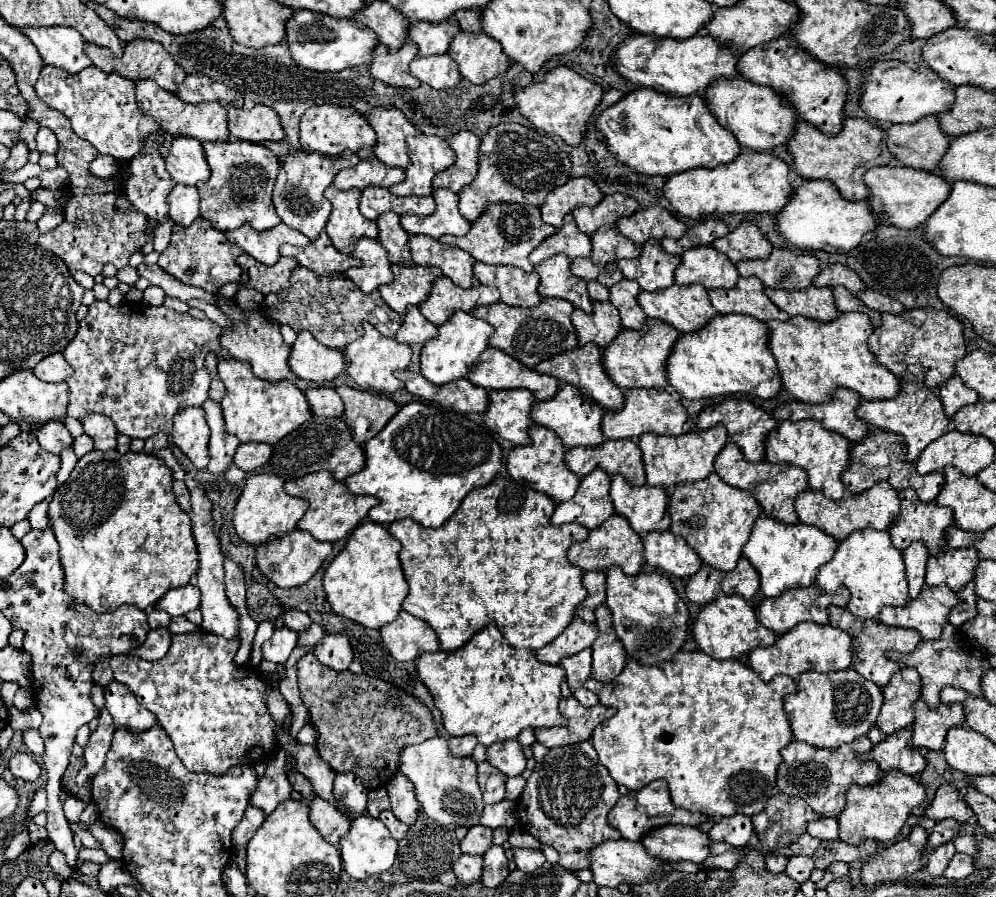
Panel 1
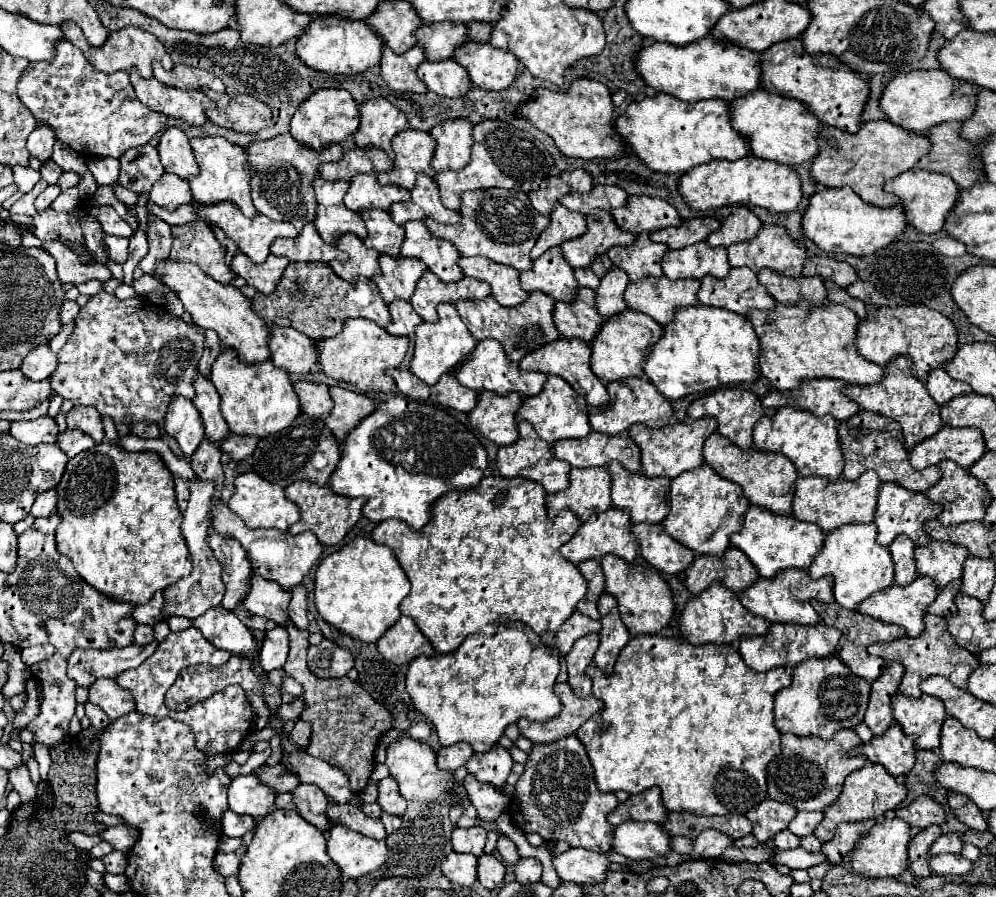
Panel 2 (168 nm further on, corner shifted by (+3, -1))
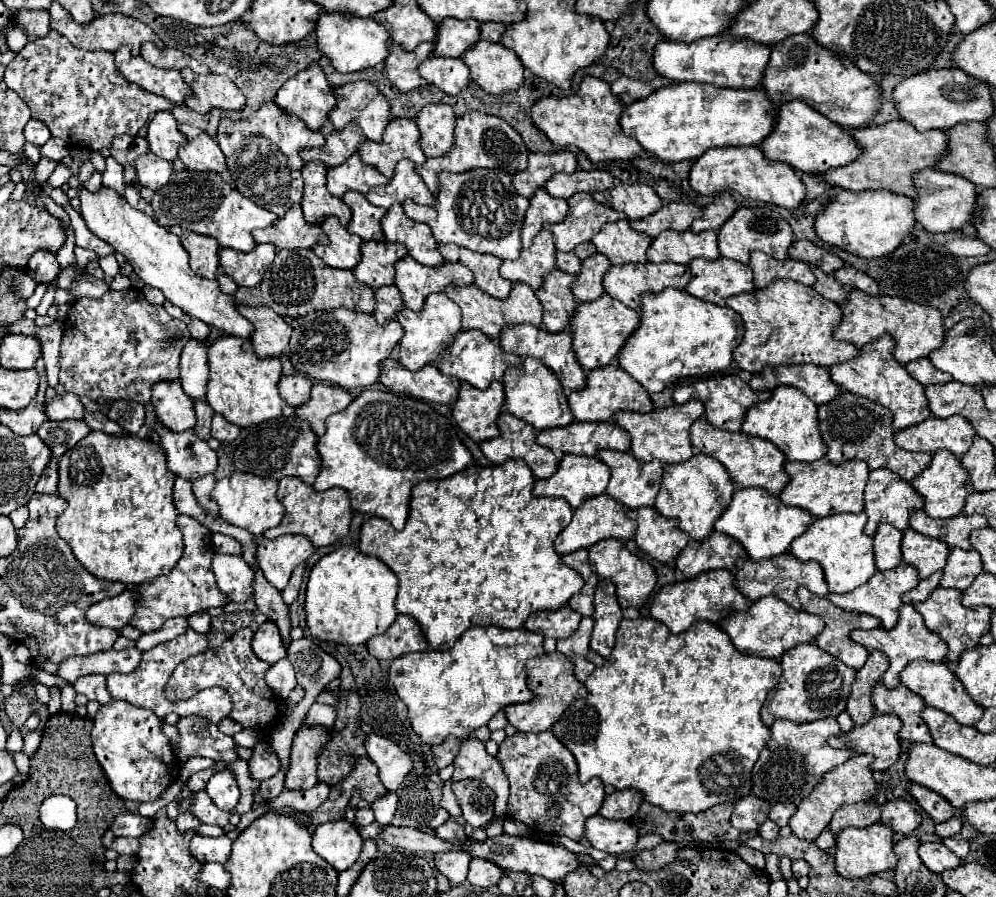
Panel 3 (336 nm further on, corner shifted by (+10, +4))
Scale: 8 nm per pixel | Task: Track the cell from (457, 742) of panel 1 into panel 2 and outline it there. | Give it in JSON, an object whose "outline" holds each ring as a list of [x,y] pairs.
{"outline":[[[457,742],[457,744],[453,744],[449,748],[441,748],[437,752],[437,766],[441,770],[451,770],[453,772],[453,770],[461,768],[471,758],[471,754],[473,754],[473,750],[467,742]]]}

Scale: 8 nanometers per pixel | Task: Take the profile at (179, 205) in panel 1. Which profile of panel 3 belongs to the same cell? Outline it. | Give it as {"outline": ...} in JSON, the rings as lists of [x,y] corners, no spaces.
{"outline":[[[146,153],[146,157],[138,157],[134,167],[138,173],[140,185],[152,191],[158,191],[160,187],[164,187],[172,175],[172,165],[168,161],[162,161],[154,153]]]}

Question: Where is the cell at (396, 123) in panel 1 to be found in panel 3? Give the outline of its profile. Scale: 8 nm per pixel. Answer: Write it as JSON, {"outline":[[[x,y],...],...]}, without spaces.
{"outline":[[[356,81],[334,87],[338,101],[330,111],[334,129],[344,129],[346,123],[356,123],[370,141],[380,143],[386,125],[390,123],[390,103],[370,81]]]}

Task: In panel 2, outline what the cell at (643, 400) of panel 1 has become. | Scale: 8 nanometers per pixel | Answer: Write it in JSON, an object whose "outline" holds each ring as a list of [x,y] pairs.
{"outline":[[[645,376],[609,382],[607,392],[611,396],[609,406],[589,410],[589,424],[595,432],[607,434],[607,436],[619,436],[619,434],[625,434],[629,430],[629,426],[633,426],[633,424],[645,424],[649,428],[661,428],[661,426],[667,426],[671,416],[673,416],[673,408],[669,404],[669,400]]]}

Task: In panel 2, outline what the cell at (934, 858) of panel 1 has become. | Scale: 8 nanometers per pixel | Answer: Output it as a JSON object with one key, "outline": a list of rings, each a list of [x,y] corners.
{"outline":[[[947,832],[947,834],[943,834],[941,838],[935,840],[935,844],[929,850],[929,856],[933,856],[933,854],[947,854],[947,852],[949,854],[959,854],[961,846],[963,846],[961,838],[955,832]]]}

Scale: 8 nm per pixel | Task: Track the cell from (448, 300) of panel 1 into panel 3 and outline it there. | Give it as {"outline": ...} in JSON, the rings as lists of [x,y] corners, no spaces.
{"outline":[[[410,255],[402,257],[396,265],[394,285],[400,289],[404,307],[412,311],[420,311],[426,297],[432,293],[444,291],[446,285],[472,285],[474,277],[464,265],[444,263],[438,267],[424,267],[418,261],[414,261]]]}

